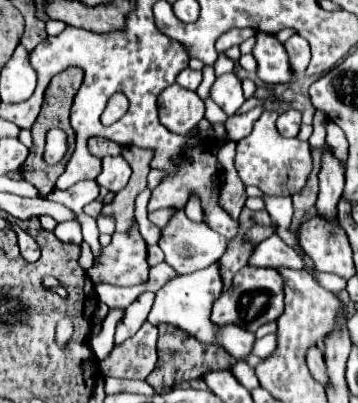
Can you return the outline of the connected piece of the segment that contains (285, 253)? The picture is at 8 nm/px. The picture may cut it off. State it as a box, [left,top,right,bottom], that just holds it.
[249,233,303,269]

